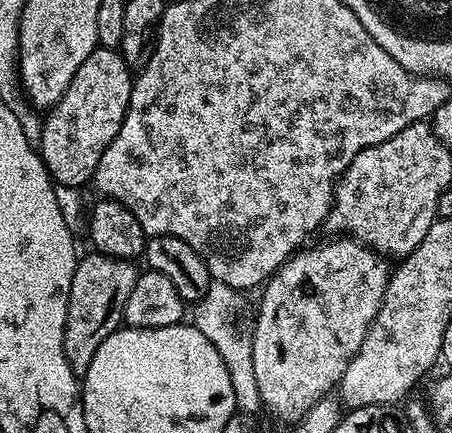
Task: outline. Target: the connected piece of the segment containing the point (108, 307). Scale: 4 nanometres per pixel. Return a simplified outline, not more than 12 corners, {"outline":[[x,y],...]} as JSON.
{"outline":[[98,252],[75,263],[65,360],[77,376],[120,329],[141,273]]}

